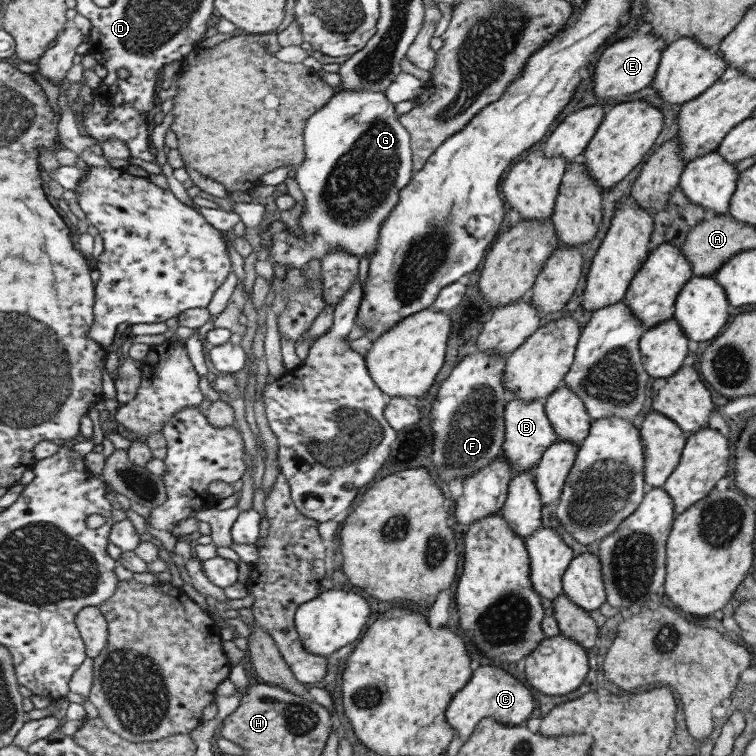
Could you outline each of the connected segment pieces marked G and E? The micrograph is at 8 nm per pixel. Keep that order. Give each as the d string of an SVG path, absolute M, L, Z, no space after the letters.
M370 90L335 91L329 102L311 114L305 121L303 140L304 157L295 168L294 180L306 202L305 212L300 214L298 224L303 230L303 239L293 236L287 225L278 218L269 223L266 230L271 241L269 258L281 264L282 270L295 268L303 272L309 260L321 260L325 253L341 249L358 256L372 256L376 249L376 240L381 222L395 206L398 192L409 184L412 178L412 154L410 136L398 121L394 105L386 100L382 92Z
M649 31L637 38L622 39L607 46L601 56L595 62L593 75L589 78L593 84L593 92L597 98L615 98L615 96L625 96L625 94L633 94L641 88L645 88L649 84L660 60L660 54L665 48L665 42L658 37L653 37L653 32Z

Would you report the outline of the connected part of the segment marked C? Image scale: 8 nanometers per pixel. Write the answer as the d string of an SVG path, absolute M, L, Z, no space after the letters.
M481 666L474 670L465 686L461 687L449 701L444 712L448 725L454 730L459 740L466 741L475 725L482 718L492 718L507 726L524 724L533 710L531 689L517 679L513 679L506 671L497 666Z

